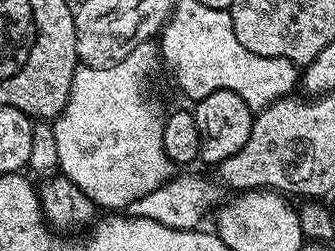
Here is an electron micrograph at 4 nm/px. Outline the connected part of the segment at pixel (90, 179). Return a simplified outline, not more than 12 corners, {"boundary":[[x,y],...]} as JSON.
{"boundary":[[155,41],[77,65],[51,123],[58,170],[95,204],[174,177]]}

